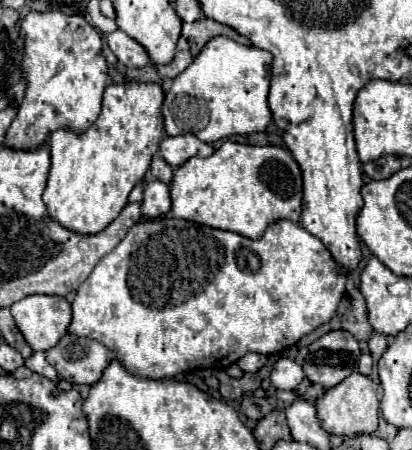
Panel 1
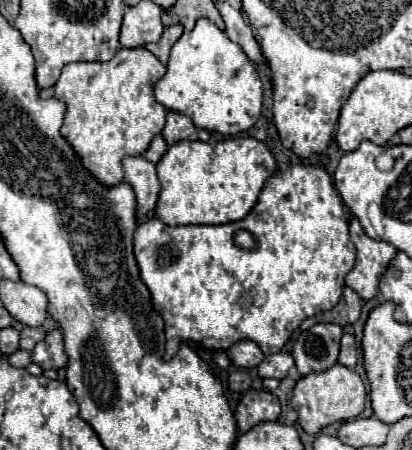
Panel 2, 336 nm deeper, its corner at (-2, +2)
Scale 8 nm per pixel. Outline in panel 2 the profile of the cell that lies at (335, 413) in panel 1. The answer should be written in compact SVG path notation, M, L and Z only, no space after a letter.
M334 364L324 372L310 372L308 376L302 376L294 390L290 404L298 412L298 424L306 434L316 434L324 426L334 424L334 422L346 422L362 414L364 410L364 398L366 398L366 388L362 378L354 372L348 370L342 364Z

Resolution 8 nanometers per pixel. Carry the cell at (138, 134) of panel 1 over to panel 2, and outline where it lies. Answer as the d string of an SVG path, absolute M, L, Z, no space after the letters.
M144 46L120 48L110 62L74 62L62 68L54 86L56 98L68 104L60 132L80 156L84 168L102 184L122 182L122 158L144 154L150 140L162 132L166 108L156 102L152 84L164 72L166 66Z

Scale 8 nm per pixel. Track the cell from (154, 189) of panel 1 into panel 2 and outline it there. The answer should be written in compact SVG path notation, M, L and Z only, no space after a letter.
M126 156L122 160L124 180L134 188L138 200L138 212L146 214L154 210L160 194L160 182L156 176L156 166L144 156Z

